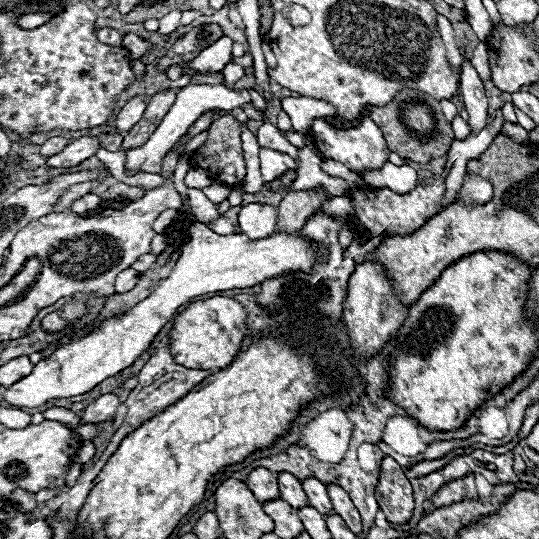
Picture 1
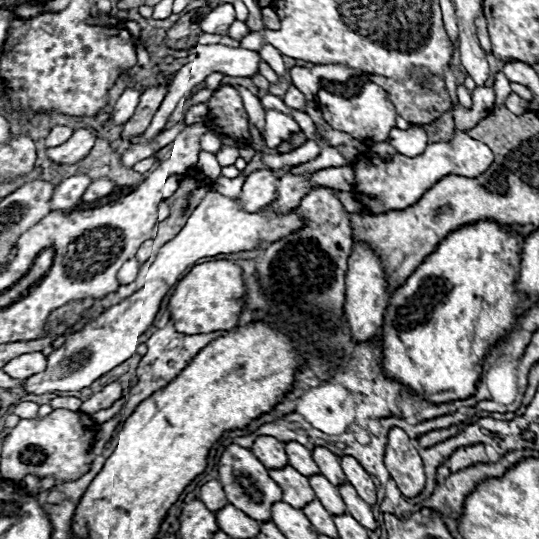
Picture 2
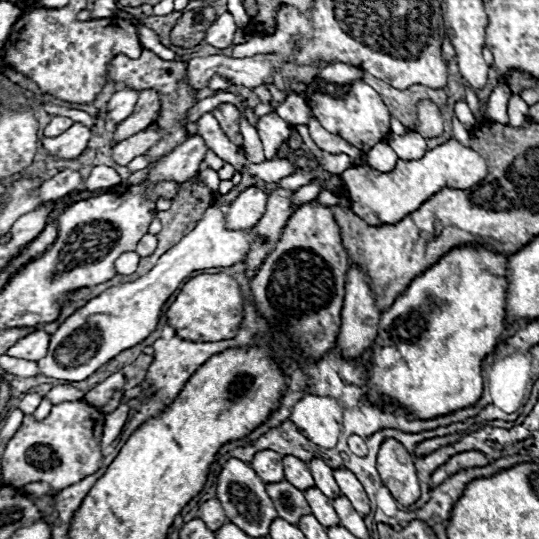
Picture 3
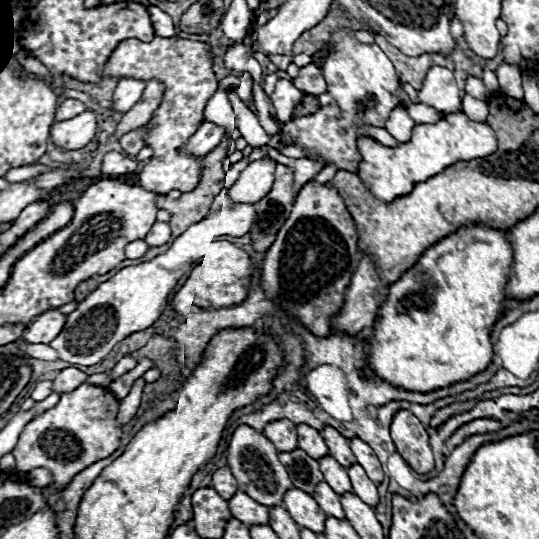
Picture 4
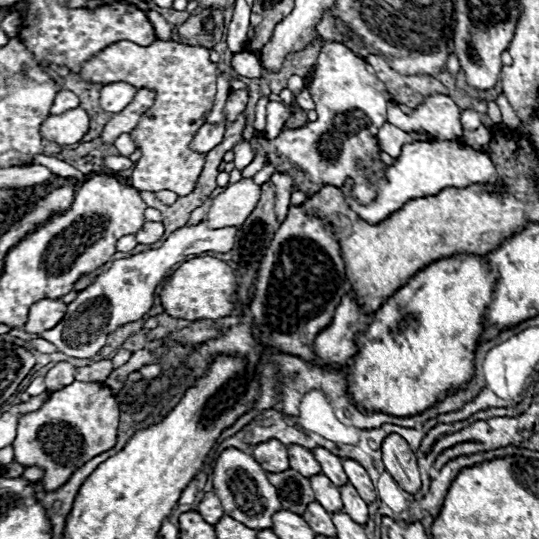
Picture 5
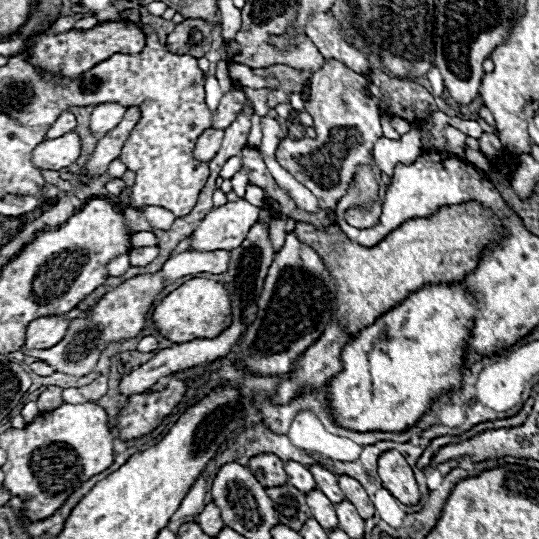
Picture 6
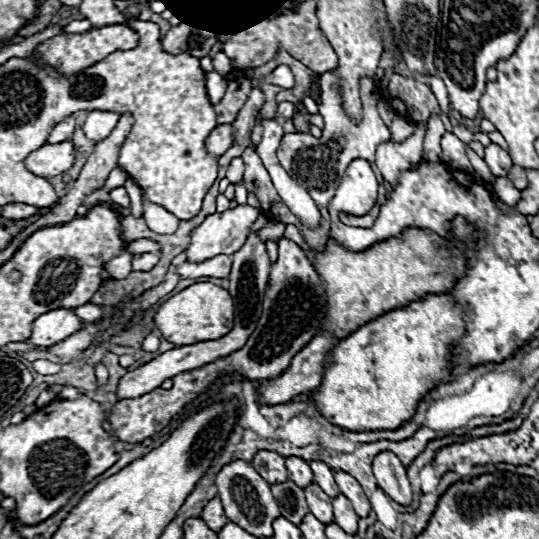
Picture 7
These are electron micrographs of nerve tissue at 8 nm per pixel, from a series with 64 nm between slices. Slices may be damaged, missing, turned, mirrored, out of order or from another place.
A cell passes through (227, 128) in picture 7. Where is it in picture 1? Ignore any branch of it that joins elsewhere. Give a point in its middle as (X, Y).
(80, 254)

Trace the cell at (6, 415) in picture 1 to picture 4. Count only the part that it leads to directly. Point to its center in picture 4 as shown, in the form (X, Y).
(42, 390)

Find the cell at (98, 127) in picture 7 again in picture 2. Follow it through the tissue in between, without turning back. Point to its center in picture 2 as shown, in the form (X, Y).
(128, 102)

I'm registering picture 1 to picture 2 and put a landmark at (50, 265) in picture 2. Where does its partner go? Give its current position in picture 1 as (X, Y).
(42, 267)

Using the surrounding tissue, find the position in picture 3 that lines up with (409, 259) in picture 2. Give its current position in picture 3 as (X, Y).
(407, 268)

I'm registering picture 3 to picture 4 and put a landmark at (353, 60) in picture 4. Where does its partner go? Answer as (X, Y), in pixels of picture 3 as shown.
(339, 93)

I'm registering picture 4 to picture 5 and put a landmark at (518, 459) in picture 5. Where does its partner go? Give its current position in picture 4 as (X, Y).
(534, 434)

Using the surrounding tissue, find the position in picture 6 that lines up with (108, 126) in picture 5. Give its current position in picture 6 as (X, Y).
(102, 145)

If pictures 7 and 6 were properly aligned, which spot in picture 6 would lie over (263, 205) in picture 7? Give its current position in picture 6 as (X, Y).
(265, 206)

